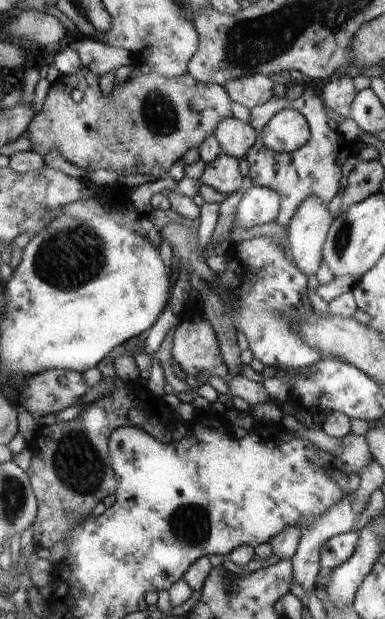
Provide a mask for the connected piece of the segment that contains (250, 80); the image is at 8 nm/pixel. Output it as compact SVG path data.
M255 73L227 80L223 86L232 101L239 102L251 110L255 106L265 104L274 96L274 84L265 74Z

